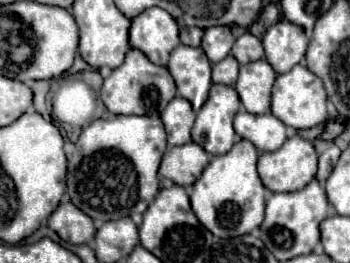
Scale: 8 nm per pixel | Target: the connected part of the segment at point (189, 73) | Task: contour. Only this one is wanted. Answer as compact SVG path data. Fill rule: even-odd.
M180 44L176 50L172 50L166 68L172 72L172 78L176 80L178 94L192 104L194 112L198 112L200 106L206 102L208 90L212 86L210 64L204 56L204 50Z

